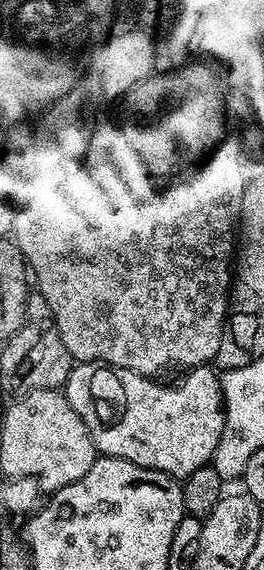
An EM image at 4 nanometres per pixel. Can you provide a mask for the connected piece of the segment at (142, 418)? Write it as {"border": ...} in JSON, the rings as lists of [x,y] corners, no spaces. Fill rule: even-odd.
{"border":[[[78,363],[71,370],[64,394],[88,425],[94,446],[103,456],[132,461],[184,481],[213,460],[226,424],[219,372],[213,366],[199,365],[189,368],[187,375],[183,383],[165,387],[123,367]]]}

